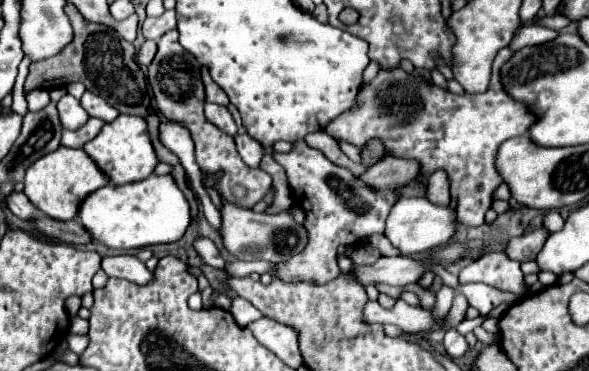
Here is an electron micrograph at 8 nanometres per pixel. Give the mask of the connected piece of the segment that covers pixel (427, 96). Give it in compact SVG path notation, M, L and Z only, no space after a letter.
M503 48L497 54L497 58L493 62L491 86L483 94L457 96L447 90L441 90L439 86L431 86L425 78L421 78L421 74L407 74L403 68L395 68L391 72L381 70L371 84L361 86L361 90L357 94L357 100L363 102L361 108L351 108L351 110L343 112L339 118L329 122L325 132L331 134L333 138L343 138L343 140L355 144L357 148L363 148L369 138L377 136L383 140L383 144L391 156L417 158L421 162L421 174L425 178L429 178L435 170L441 170L441 168L447 170L447 174L451 178L451 196L455 196L459 200L457 202L459 222L465 226L479 226L479 224L483 224L483 216L493 202L493 192L497 190L499 184L503 184L503 180L501 180L501 176L497 176L497 168L495 168L497 148L509 138L527 134L531 124L537 120L537 114L527 104L511 100L511 96L505 92L505 88L501 84L501 68L507 60L511 60L513 54L515 52L511 48Z

